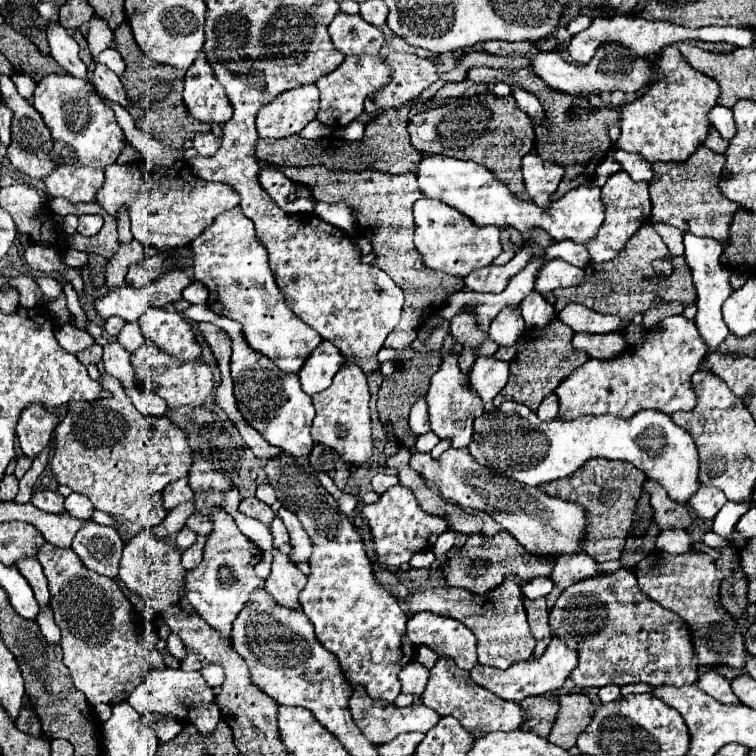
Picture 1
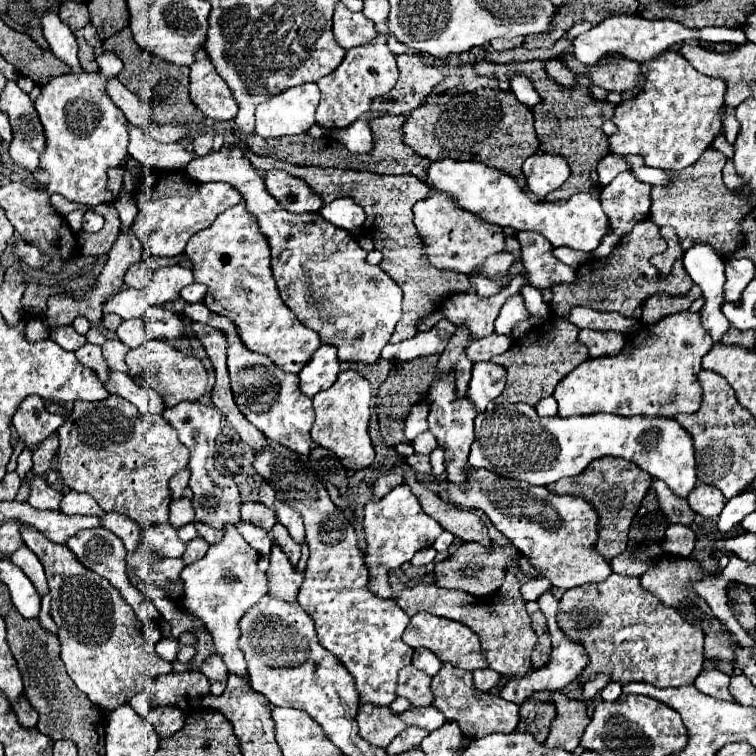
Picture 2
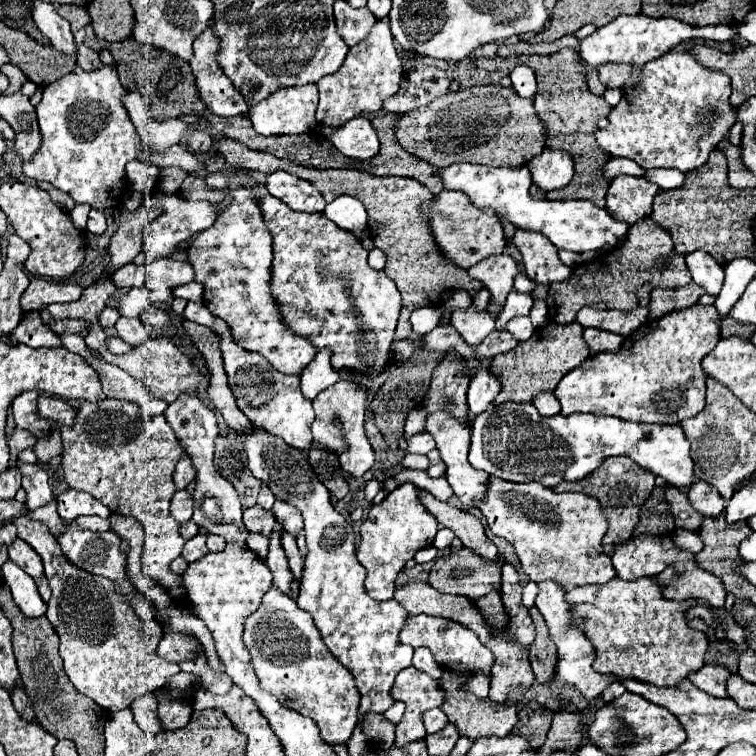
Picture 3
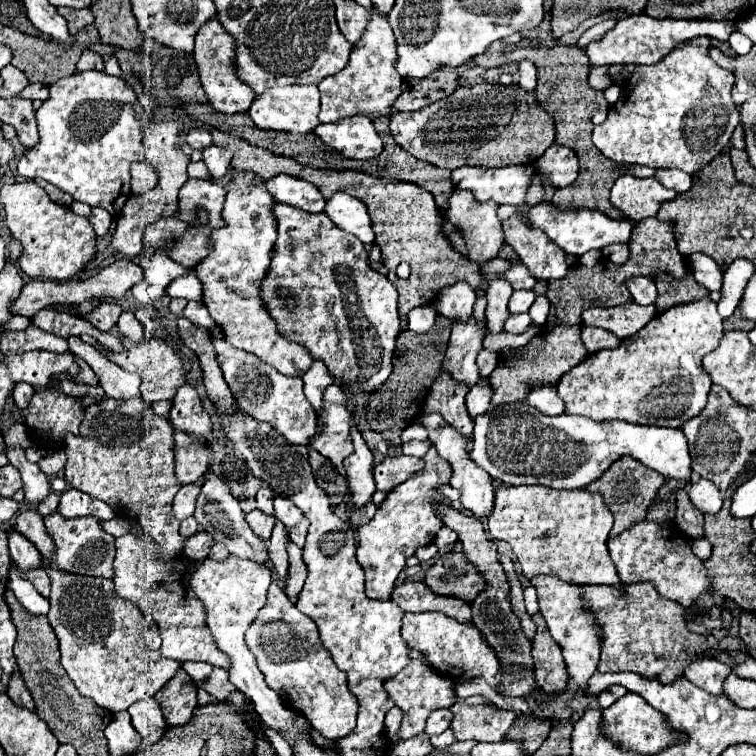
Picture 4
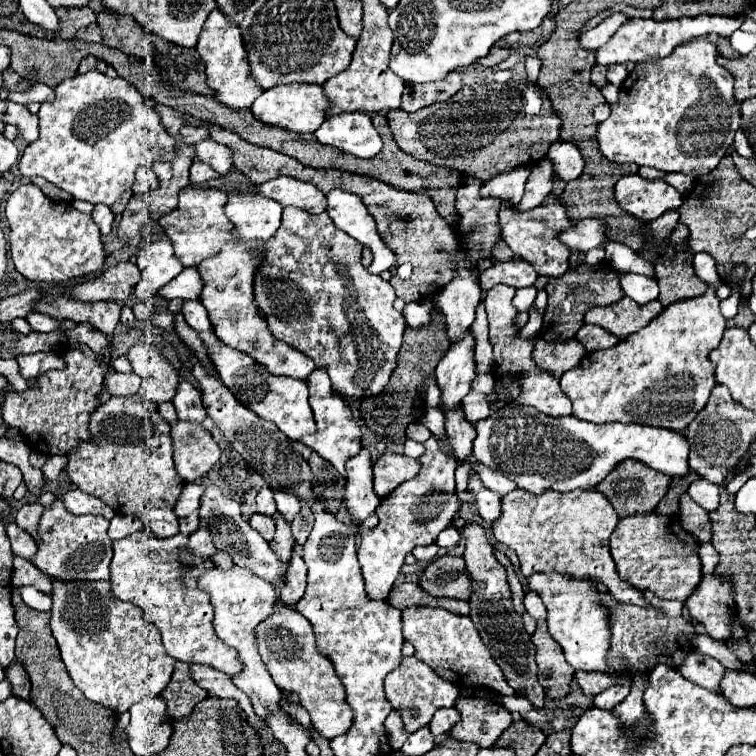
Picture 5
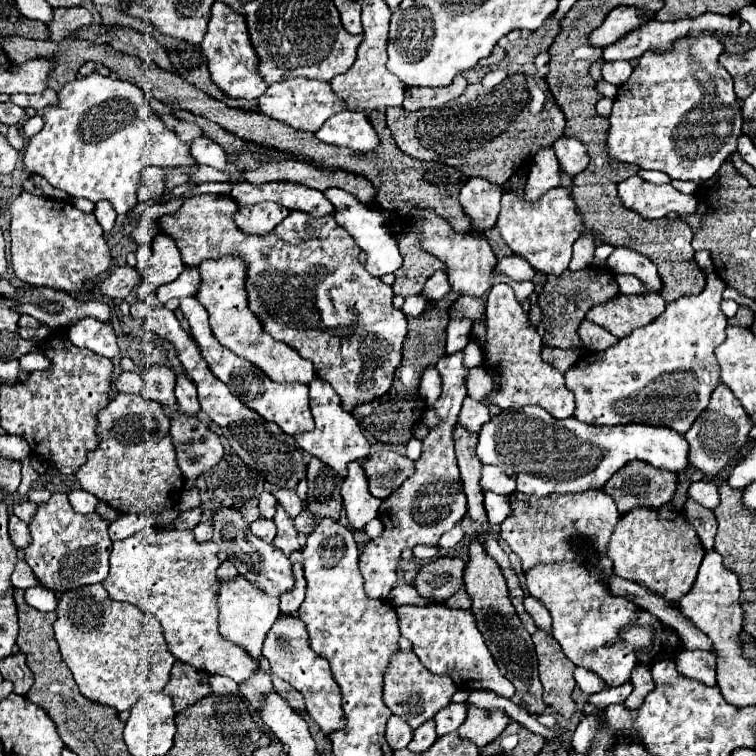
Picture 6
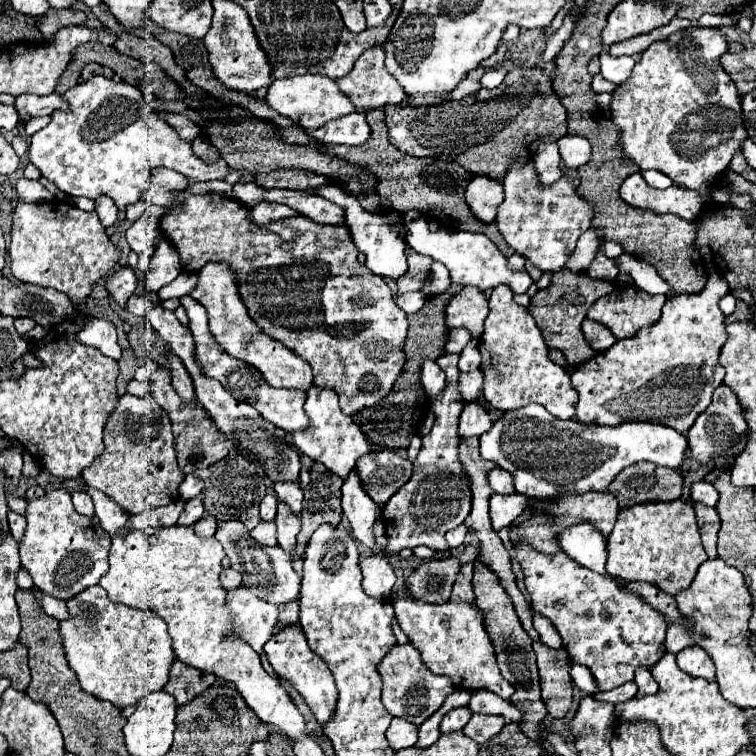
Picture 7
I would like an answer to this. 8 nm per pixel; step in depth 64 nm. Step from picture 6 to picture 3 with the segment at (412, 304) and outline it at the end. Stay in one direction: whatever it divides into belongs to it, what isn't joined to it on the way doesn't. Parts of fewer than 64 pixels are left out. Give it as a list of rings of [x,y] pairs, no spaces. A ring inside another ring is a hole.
[[[420,308],[410,316],[414,332],[430,332],[442,318],[442,308]]]

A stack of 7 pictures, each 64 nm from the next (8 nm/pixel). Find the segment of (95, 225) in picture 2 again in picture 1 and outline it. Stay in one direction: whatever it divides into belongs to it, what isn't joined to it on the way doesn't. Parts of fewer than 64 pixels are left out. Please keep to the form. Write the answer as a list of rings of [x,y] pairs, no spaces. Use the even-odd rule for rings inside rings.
[[[92,214],[80,216],[80,218],[78,218],[78,232],[80,232],[82,236],[94,236],[94,234],[100,232],[102,224],[104,224],[102,216],[92,216]]]

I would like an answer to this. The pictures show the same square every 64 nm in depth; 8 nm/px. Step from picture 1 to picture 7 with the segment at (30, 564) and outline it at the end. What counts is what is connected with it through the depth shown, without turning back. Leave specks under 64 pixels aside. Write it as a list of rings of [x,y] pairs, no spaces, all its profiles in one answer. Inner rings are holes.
[[[10,512],[8,514],[8,522],[10,522],[10,532],[14,536],[16,542],[20,542],[20,538],[24,538],[24,530],[26,530],[26,518],[16,514],[16,512]]]

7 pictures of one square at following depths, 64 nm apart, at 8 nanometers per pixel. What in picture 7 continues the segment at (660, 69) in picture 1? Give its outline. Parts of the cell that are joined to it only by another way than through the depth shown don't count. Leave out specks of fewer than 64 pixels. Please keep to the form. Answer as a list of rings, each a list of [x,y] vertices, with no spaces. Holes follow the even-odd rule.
[[[688,28],[672,34],[666,42],[654,42],[636,62],[632,76],[612,94],[612,122],[620,128],[620,152],[626,154],[640,170],[658,170],[684,184],[690,190],[708,186],[720,172],[730,166],[732,156],[746,138],[742,126],[742,106],[732,78],[722,70],[718,58],[728,50],[720,30]]]

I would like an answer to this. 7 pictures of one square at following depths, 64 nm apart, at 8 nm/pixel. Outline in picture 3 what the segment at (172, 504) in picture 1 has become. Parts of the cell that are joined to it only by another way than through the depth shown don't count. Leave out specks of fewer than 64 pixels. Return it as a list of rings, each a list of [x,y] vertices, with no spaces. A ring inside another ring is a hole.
[[[184,456],[178,466],[176,466],[176,472],[174,472],[174,484],[176,484],[176,490],[184,490],[192,480],[194,480],[196,472],[192,468],[192,462],[188,456]]]

